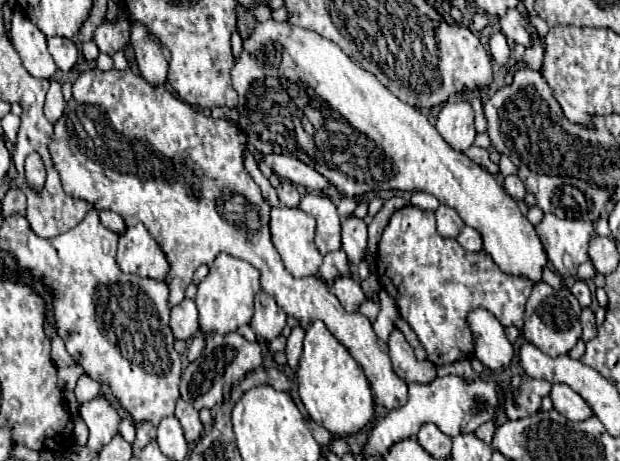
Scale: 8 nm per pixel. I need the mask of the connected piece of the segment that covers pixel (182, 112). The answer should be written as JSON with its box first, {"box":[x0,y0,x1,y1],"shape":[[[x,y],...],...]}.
{"box":[49,68,407,410],"shape":[[[95,68],[83,72],[75,80],[73,98],[67,102],[63,116],[55,122],[49,152],[53,166],[61,176],[63,190],[69,196],[87,200],[95,206],[95,210],[107,208],[117,212],[127,226],[135,226],[139,222],[145,224],[169,262],[167,284],[171,292],[171,306],[177,306],[185,298],[185,288],[191,284],[193,274],[201,264],[211,266],[219,252],[241,258],[261,272],[261,288],[277,300],[285,314],[297,318],[303,328],[309,328],[315,320],[325,322],[331,334],[363,368],[375,398],[387,410],[401,408],[407,402],[407,382],[393,372],[391,358],[387,356],[387,344],[377,338],[369,318],[359,312],[345,312],[339,300],[331,294],[329,286],[317,276],[295,278],[283,268],[279,252],[275,250],[269,234],[269,204],[243,166],[245,144],[245,134],[235,122],[205,116],[203,112],[173,96],[169,90],[165,90],[165,86],[151,86],[141,76],[135,76],[129,68],[123,72],[115,68],[101,72]]]}

